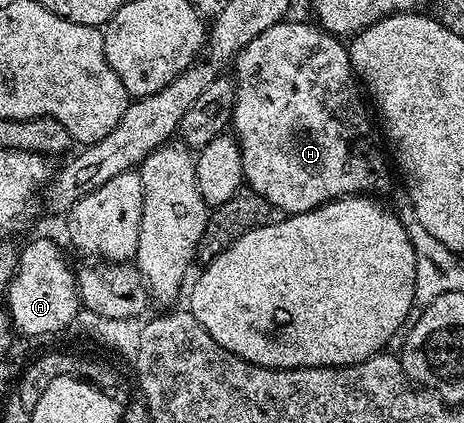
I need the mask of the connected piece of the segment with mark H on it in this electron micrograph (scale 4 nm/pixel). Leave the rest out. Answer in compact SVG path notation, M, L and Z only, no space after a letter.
M291 22L265 29L234 57L235 102L229 127L243 157L246 186L265 197L276 212L300 215L335 199L371 193L383 179L383 155L371 140L371 119L363 108L360 84L344 40L314 22Z

